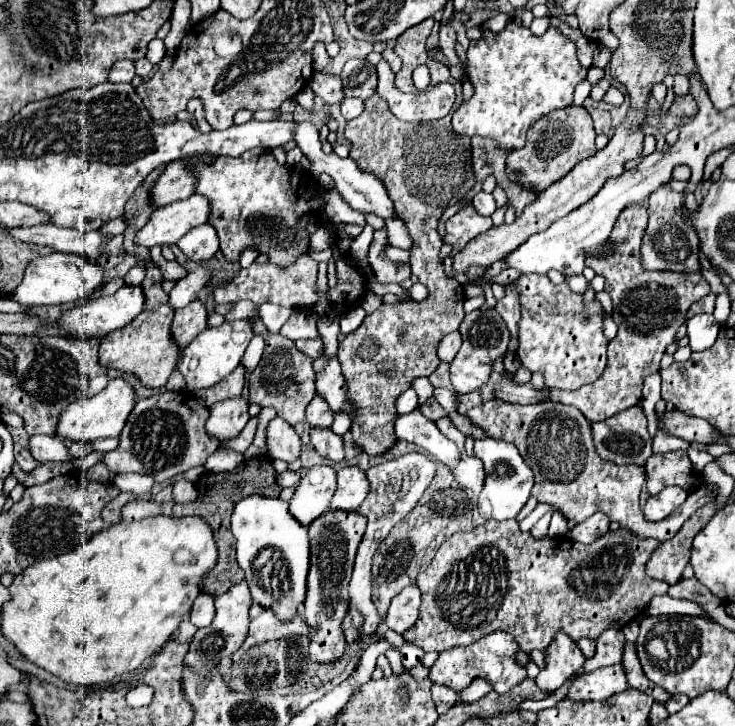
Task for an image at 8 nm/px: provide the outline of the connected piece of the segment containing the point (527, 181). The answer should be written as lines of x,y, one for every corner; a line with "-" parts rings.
571,105
553,111
551,115
545,115
543,119
533,123
533,127
527,131
527,143
523,149
513,149
509,153
505,169
507,179
521,185
525,191
539,195
541,191
545,191
545,187
567,175
581,159
597,153
595,137
597,133
587,109

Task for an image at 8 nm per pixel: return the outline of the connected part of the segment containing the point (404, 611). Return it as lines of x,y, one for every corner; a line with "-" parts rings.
415,585
405,587
399,595
393,597
393,603
389,605
385,625
397,633
407,631
415,625
419,617
419,605
421,605
421,591

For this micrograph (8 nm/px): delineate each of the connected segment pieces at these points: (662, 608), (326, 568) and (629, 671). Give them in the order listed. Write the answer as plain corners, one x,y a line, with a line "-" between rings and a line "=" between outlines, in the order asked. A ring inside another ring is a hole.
657,595
657,597
653,597
651,603
649,603
649,607
647,607
647,615
691,615
691,617
711,619
697,603
671,599
669,595
=
329,511
315,519
309,527
311,539
311,569
307,581
307,601
303,609
305,623
313,629
309,643
309,659
313,663
333,663
345,653
345,631
341,627
349,611
349,579
353,571
355,551
363,539
367,519
359,513
347,511
=
625,641
623,645
623,659
621,659
621,667
625,667
625,677
627,677
627,683
631,689
639,689
639,691
645,691
647,695
651,695
657,703
665,703
671,695
657,687
655,683
647,681
643,669
641,669
641,663
637,659
637,651
635,651
635,645

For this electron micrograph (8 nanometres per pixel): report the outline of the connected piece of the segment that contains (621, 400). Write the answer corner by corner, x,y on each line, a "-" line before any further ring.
639,203
625,207
611,231
617,251
603,259
589,257
585,261
587,267
605,277
605,291
613,299
613,321
619,325
617,337
609,341
605,373
595,383
589,383
579,391
549,389
551,401
577,407
591,423
605,421
641,401
643,379
659,371
659,361
665,349
675,341
675,331
685,321
687,309
711,293
711,287
701,273
647,271
641,267
641,239
645,235
647,221
647,207

